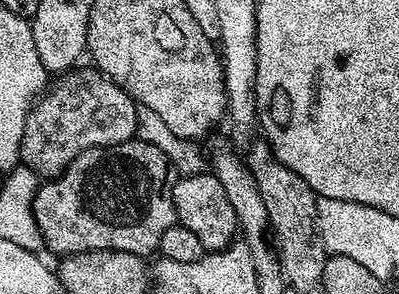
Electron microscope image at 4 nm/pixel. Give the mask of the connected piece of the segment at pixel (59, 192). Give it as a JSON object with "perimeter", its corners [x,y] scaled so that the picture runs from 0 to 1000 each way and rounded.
{"perimeter":[[[351,473],[303,493],[218,507],[153,599],[120,612],[85,646],[80,728],[105,796],[105,830],[145,867],[195,867],[231,854],[291,847],[291,864],[388,861],[404,799],[441,762],[439,694],[429,673],[431,565],[421,534],[393,500]]]}

